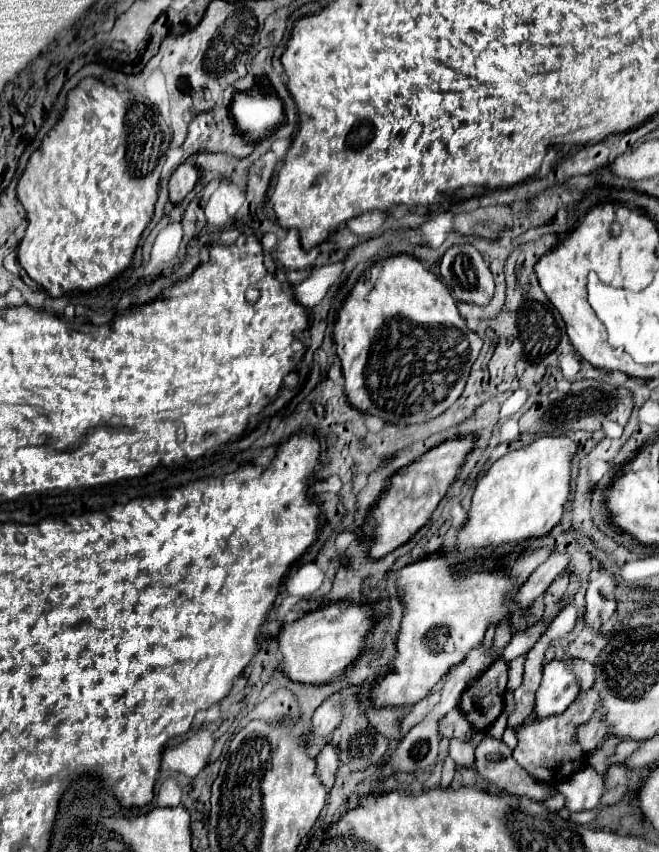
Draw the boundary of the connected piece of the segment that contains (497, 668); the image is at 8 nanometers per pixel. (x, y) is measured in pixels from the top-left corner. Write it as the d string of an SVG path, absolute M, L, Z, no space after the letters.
M494 661L472 681L460 697L458 707L464 711L474 731L488 731L504 709L504 693L508 679L508 663Z

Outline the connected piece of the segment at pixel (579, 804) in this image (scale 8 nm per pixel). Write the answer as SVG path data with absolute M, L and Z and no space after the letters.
M580 769L562 783L558 783L556 789L566 797L568 811L588 811L600 803L600 795L604 791L604 777L592 769Z

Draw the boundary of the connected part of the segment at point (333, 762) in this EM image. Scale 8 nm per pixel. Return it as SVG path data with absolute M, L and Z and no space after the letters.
M324 745L316 757L316 775L330 789L334 785L334 775L338 771L338 749L334 745Z

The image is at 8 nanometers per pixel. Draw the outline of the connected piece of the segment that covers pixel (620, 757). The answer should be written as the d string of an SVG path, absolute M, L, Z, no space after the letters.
M626 739L626 741L620 741L614 755L608 759L608 765L614 765L614 763L620 763L624 761L628 755L632 755L636 749L638 749L640 741L632 741L632 739Z

